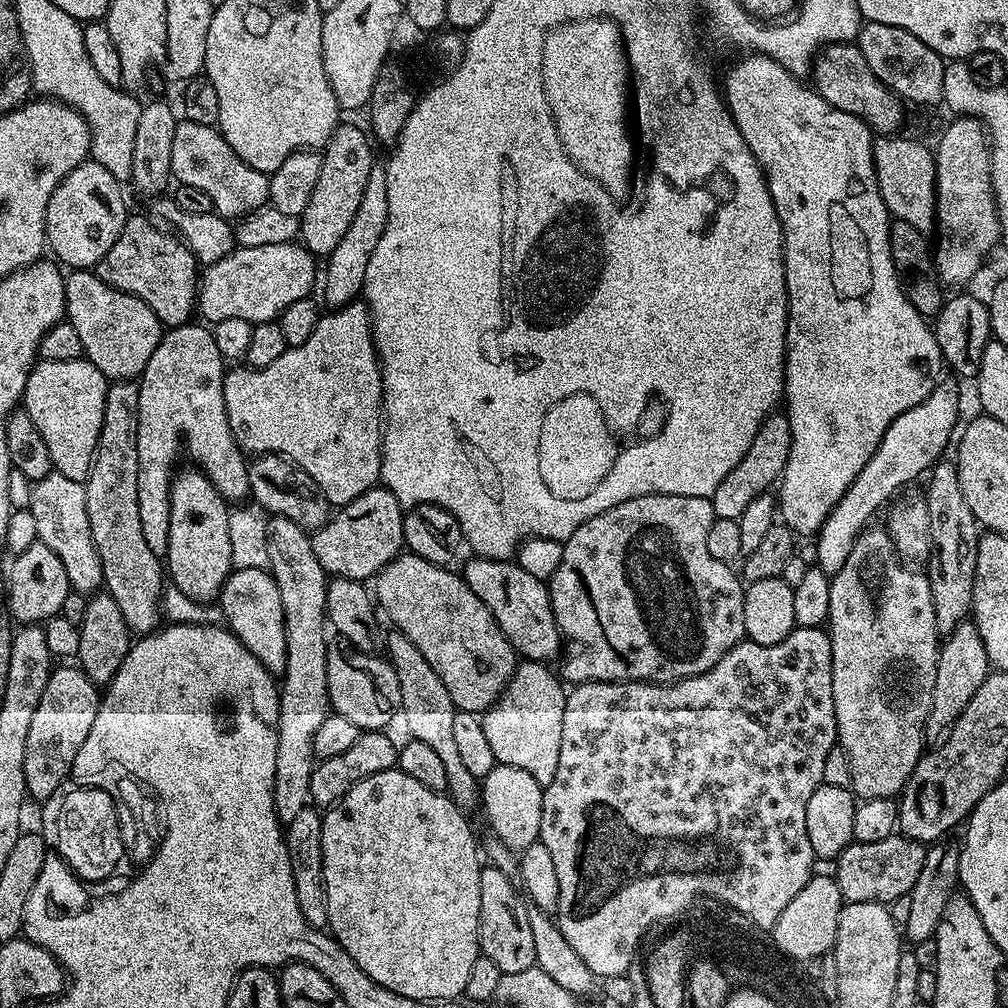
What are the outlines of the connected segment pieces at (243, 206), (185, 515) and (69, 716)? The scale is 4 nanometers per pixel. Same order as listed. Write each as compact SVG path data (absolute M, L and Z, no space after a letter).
M186 119L177 123L172 175L180 184L198 186L198 190L210 198L215 213L225 218L250 216L268 204L269 173L254 170L254 166L242 162L242 158L230 150L230 142L211 124L195 124Z
M199 470L177 471L171 489L166 576L171 587L182 590L187 598L207 605L219 597L226 578L234 571L227 521L230 508L211 480Z
M53 667L50 682L46 682L46 690L42 690L38 710L34 710L34 718L30 718L30 734L26 734L24 769L31 799L37 802L48 800L50 794L54 794L54 790L71 777L74 758L78 758L78 750L82 750L82 742L86 742L90 726L94 726L101 699L101 689L84 673L83 668Z

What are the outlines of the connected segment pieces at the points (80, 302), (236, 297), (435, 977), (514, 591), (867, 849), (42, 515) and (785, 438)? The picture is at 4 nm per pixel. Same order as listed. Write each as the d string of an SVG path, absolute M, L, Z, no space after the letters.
M72 270L67 273L64 281L64 311L67 323L78 330L78 338L82 338L85 357L102 374L108 377L109 381L136 380L146 370L146 362L150 362L150 354L158 346L162 335L160 320L137 296L123 292L117 288L101 282L99 276L92 270Z
M300 242L237 247L203 269L198 280L199 315L204 315L209 325L222 322L222 318L246 318L252 325L276 320L290 302L313 295L312 287L318 284L316 264L317 257Z
M399 767L382 770L352 784L346 795L323 813L322 878L326 890L330 934L339 942L342 950L346 950L346 954L350 954L350 958L354 958L354 962L358 962L358 966L362 966L362 970L366 970L366 974L378 982L378 986L386 986L386 990L394 990L394 994L406 994L406 998L415 1000L456 1000L464 996L470 970L473 969L475 960L481 956L478 882L482 856L478 851L478 836L476 840L468 820L469 817L460 811L459 806L447 794L426 790L422 782L410 778L410 774L400 771Z
M484 556L471 559L462 569L466 586L482 598L482 606L490 610L517 657L537 662L552 662L555 656L557 659L562 652L562 637L554 618L547 583L534 578L534 574L526 574L526 570L512 560L487 560Z
M894 834L879 842L853 842L834 862L834 879L847 903L874 901L889 904L908 894L918 880L927 847L907 836Z
M53 470L46 478L33 483L27 508L34 514L34 523L38 526L37 541L50 546L50 550L54 550L54 554L58 554L62 560L69 589L83 594L99 593L104 575L94 538L90 534L90 518L86 518L86 490L83 483Z
M773 411L771 416L767 416L758 426L758 434L754 434L754 442L750 442L750 450L746 450L746 458L722 478L718 490L714 490L712 495L712 509L717 518L721 520L739 520L742 510L754 502L763 492L769 491L779 481L786 458L790 458L790 422L783 411Z

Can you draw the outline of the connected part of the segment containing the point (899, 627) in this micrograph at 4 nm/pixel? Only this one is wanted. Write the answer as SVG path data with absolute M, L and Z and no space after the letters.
M869 526L854 542L854 550L850 550L850 558L842 565L838 574L830 577L830 614L826 621L826 631L832 647L832 681L834 682L834 714L836 715L836 735L839 747L846 750L846 758L850 758L851 789L860 800L874 798L896 798L904 790L904 783L910 778L914 766L926 748L924 727L930 714L930 698L934 694L934 670L940 653L941 637L936 631L934 622L934 602L930 598L930 582L923 571L915 572L915 567L909 566L900 559L894 550L892 539L883 527Z

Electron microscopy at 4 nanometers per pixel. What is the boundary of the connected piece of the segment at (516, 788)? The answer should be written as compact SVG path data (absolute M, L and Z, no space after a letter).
M497 764L490 774L482 777L482 813L492 827L489 828L491 835L517 854L523 852L526 846L537 843L542 826L543 797L543 787L526 770Z

